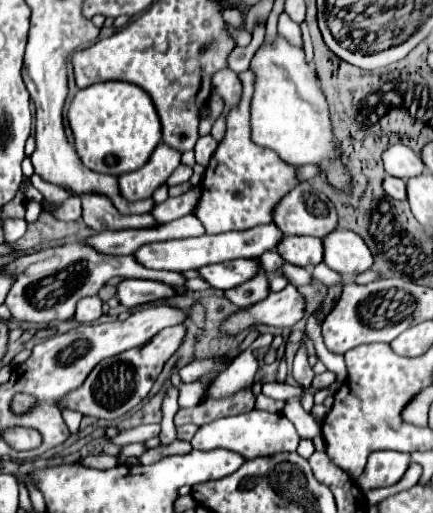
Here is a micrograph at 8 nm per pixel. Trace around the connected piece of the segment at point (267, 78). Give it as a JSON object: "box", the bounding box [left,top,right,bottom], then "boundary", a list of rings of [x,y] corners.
{"box":[251,37,349,189],"boundary":[[[283,37],[263,45],[253,61],[251,69],[257,75],[255,93],[251,99],[251,139],[273,149],[283,161],[291,165],[317,163],[327,171],[329,183],[337,189],[347,189],[349,175],[339,161],[339,151],[333,145],[331,121],[323,91],[311,91],[313,69],[305,61],[303,49],[289,45]]]}

